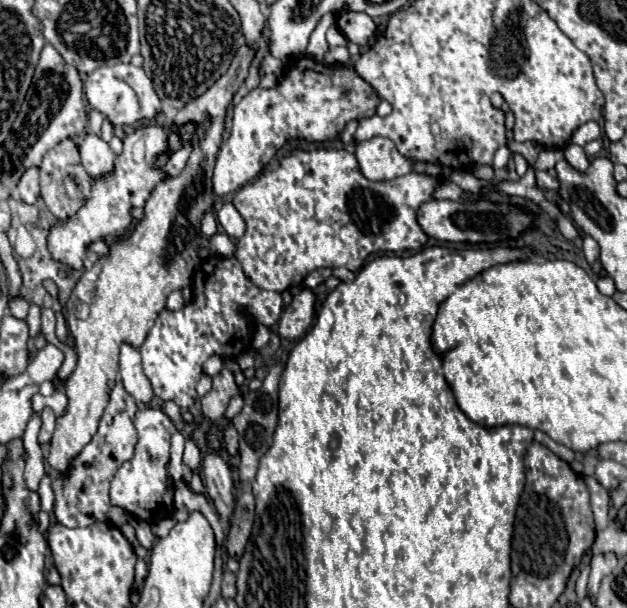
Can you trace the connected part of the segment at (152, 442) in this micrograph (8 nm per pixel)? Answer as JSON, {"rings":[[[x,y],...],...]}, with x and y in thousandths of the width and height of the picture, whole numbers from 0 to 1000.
{"rings":[[[255,671],[220,674],[214,701],[220,707],[217,747],[211,757],[198,760],[185,776],[175,799],[175,822],[179,829],[188,829],[191,836],[204,839],[207,845],[233,859],[252,859],[268,842],[274,842],[278,796],[268,786],[268,760],[271,760],[271,717],[281,711],[281,701]]]}

